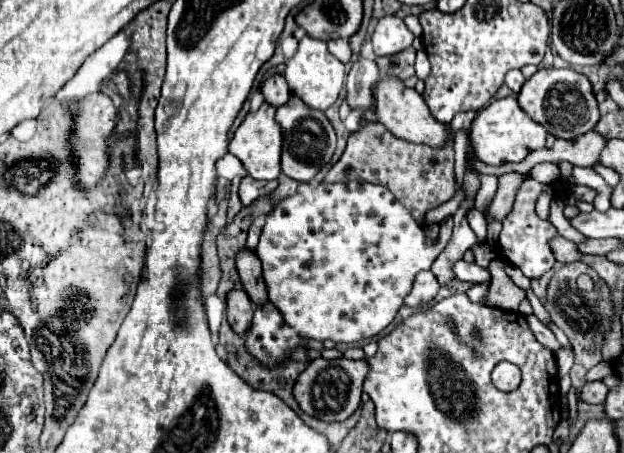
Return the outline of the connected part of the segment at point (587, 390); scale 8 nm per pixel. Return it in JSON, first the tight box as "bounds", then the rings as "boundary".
{"bounds":[580,381,608,403],"boundary":[[[592,381],[592,383],[586,383],[582,387],[580,401],[584,401],[584,403],[604,403],[606,393],[608,393],[608,387],[602,381]]]}

